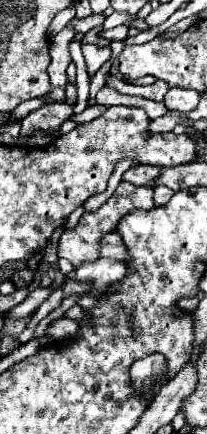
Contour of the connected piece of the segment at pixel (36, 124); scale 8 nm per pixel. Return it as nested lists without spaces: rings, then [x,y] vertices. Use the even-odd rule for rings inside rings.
[[[58,102],[58,104],[46,104],[38,110],[34,110],[32,114],[28,114],[22,120],[22,128],[20,128],[20,138],[16,146],[28,146],[28,138],[32,138],[34,132],[46,132],[52,138],[60,136],[60,126],[62,122],[66,122],[72,116],[74,106],[66,104],[66,102]]]

